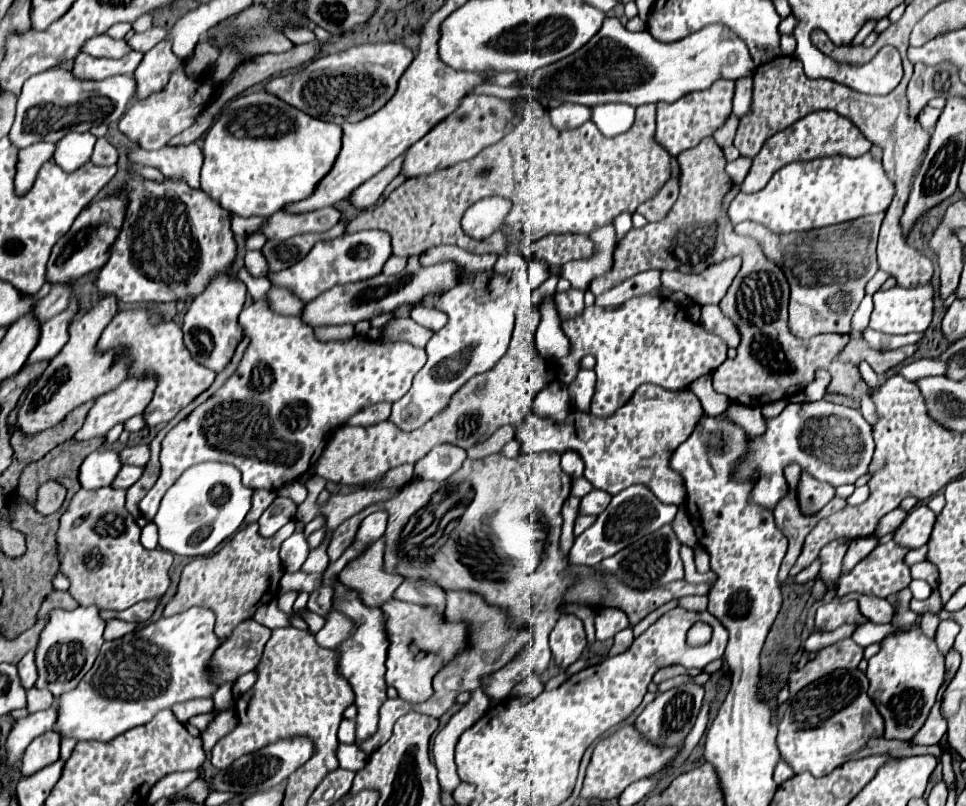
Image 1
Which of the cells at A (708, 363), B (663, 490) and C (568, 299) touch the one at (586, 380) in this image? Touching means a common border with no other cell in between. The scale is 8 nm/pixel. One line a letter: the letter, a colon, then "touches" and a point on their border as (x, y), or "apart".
A: touches (594, 388)
B: touches (579, 409)
C: apart

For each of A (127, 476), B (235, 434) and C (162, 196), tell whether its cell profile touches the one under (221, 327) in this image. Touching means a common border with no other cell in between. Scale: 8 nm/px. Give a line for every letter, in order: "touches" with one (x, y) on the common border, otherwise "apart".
A: apart
B: touches (239, 322)
C: touches (209, 282)

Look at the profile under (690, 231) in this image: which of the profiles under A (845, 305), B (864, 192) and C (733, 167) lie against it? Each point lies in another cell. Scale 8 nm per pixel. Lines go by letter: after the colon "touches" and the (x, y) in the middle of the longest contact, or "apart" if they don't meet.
A: touches (742, 234)
B: touches (729, 218)
C: touches (728, 175)

